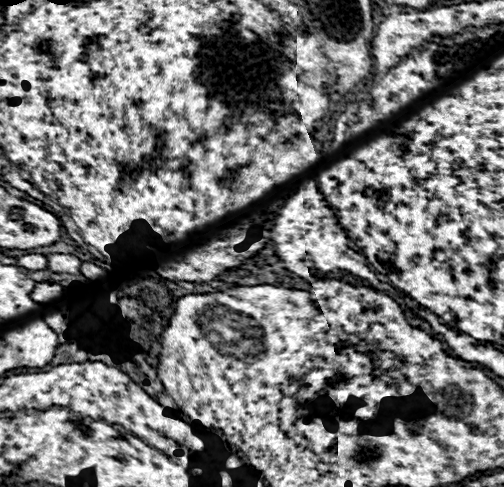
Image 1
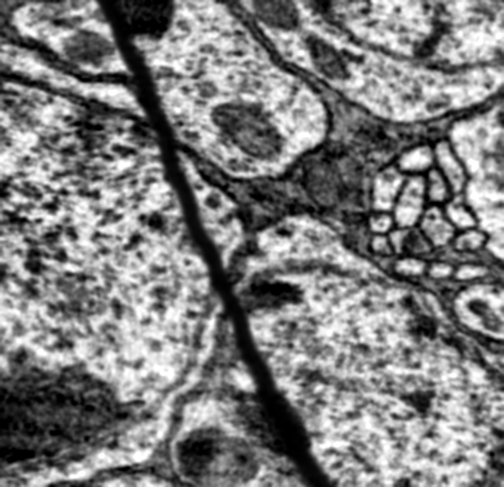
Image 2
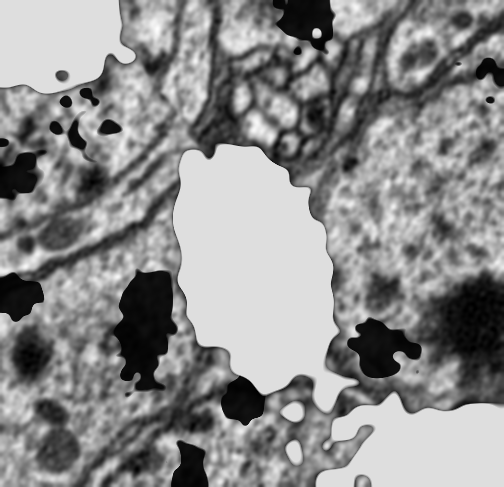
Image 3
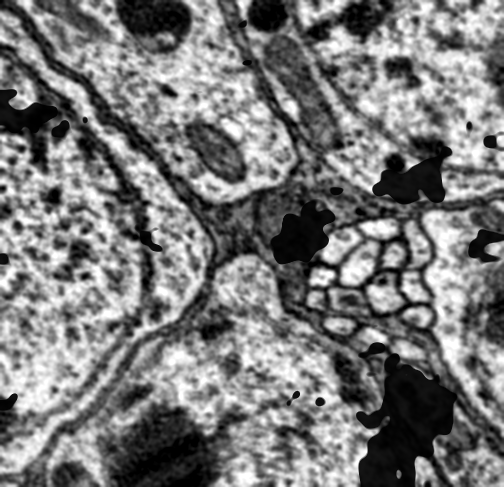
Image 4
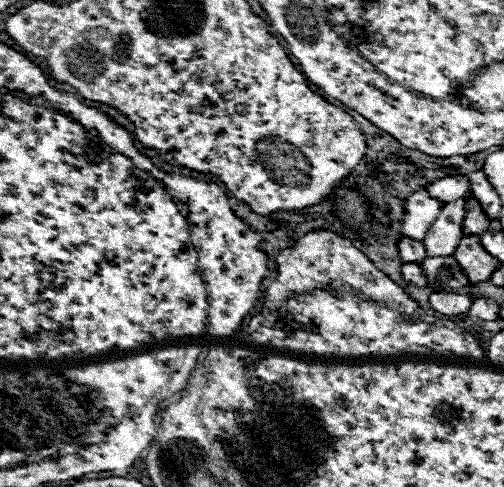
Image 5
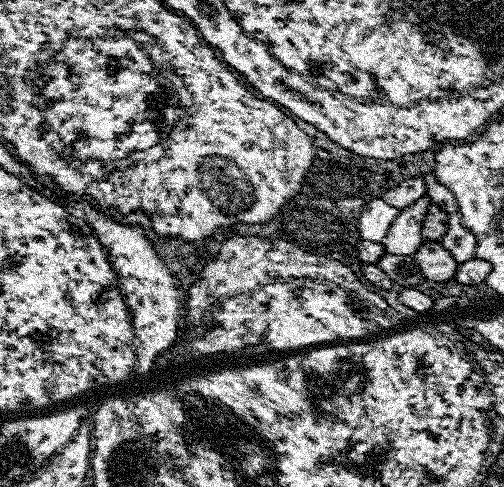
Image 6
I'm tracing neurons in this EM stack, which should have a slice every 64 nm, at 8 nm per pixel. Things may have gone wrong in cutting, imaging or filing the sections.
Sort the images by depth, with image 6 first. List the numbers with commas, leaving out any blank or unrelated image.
6, 1, 3, 5, 2, 4

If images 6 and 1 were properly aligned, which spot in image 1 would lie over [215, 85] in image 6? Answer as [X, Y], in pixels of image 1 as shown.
[247, 437]

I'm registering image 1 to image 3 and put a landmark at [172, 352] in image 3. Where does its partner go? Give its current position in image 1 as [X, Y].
[340, 316]

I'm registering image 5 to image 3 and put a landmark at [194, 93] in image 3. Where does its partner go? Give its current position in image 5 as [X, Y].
[444, 142]

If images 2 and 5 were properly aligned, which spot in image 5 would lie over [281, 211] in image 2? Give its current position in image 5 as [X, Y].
[302, 234]

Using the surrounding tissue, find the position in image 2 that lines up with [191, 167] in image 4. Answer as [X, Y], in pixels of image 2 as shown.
[214, 142]

